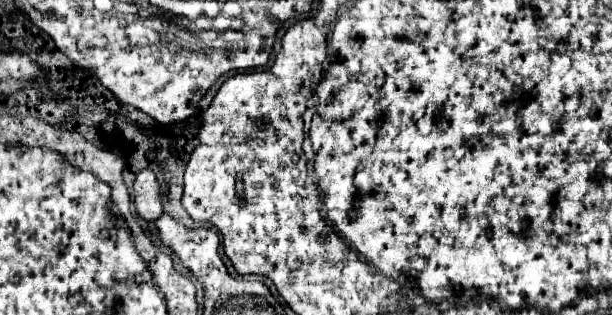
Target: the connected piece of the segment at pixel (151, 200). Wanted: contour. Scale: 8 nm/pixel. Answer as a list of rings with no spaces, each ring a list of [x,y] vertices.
[[[150,168],[139,172],[133,185],[134,206],[138,216],[146,220],[156,220],[162,210],[160,186]]]

